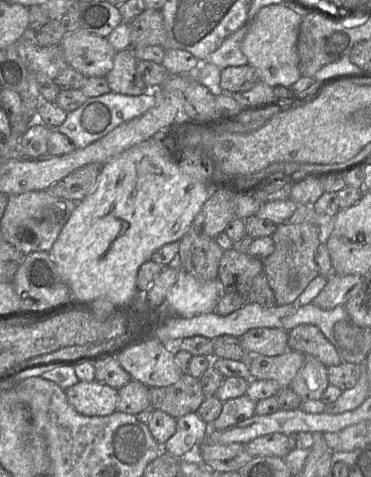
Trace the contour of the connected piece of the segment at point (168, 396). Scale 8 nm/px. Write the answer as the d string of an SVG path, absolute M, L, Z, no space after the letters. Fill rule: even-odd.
M183 372L179 381L171 386L149 388L151 408L178 419L196 413L206 399L199 379Z

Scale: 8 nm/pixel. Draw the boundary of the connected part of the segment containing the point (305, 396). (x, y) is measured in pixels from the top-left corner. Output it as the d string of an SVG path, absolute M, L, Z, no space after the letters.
M305 355L304 363L290 388L302 401L320 400L329 386L327 367L311 355Z

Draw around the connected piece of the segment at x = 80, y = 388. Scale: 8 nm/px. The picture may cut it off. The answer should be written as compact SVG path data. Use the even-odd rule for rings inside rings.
M96 380L79 381L65 393L72 407L84 416L108 416L117 411L118 389Z

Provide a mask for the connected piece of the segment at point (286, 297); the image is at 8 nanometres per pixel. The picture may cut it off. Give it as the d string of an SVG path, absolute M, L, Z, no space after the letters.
M311 223L277 225L272 235L274 251L262 260L263 271L267 276L277 306L293 304L308 284L319 275L315 261L318 246L324 241L325 228Z

